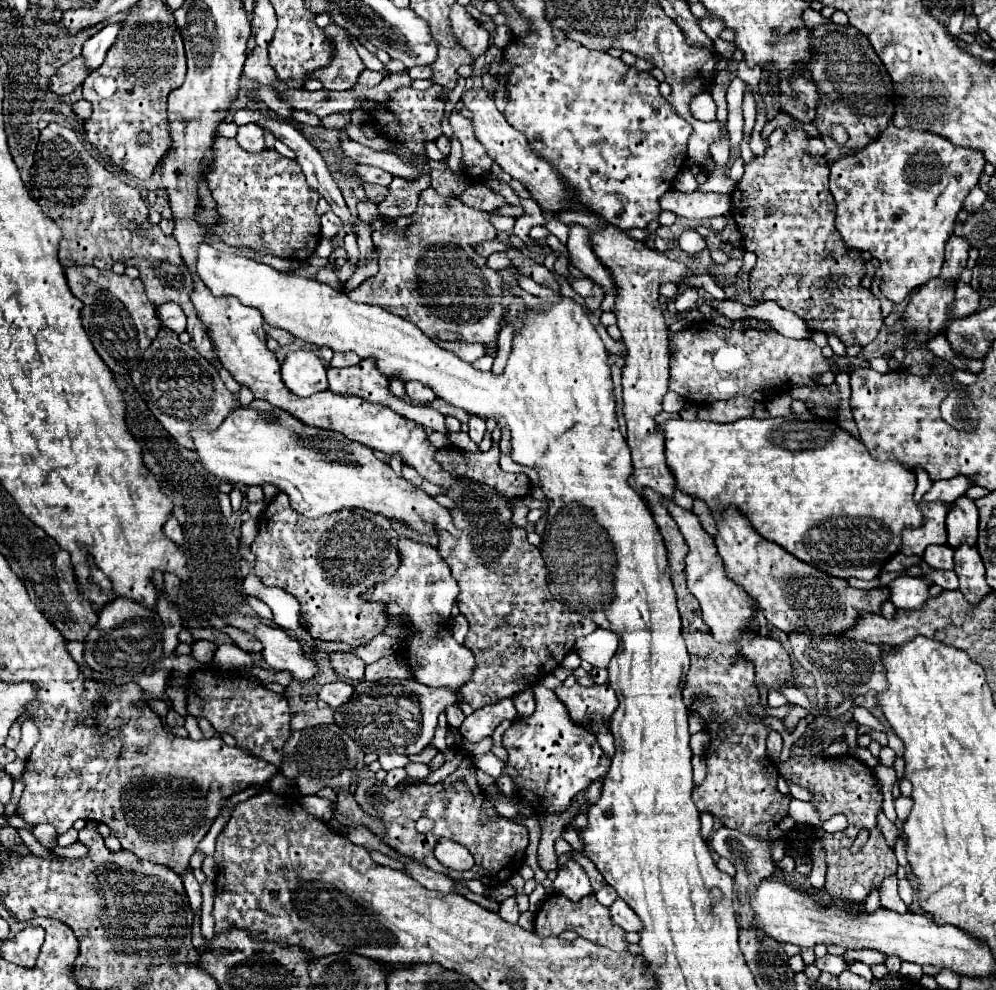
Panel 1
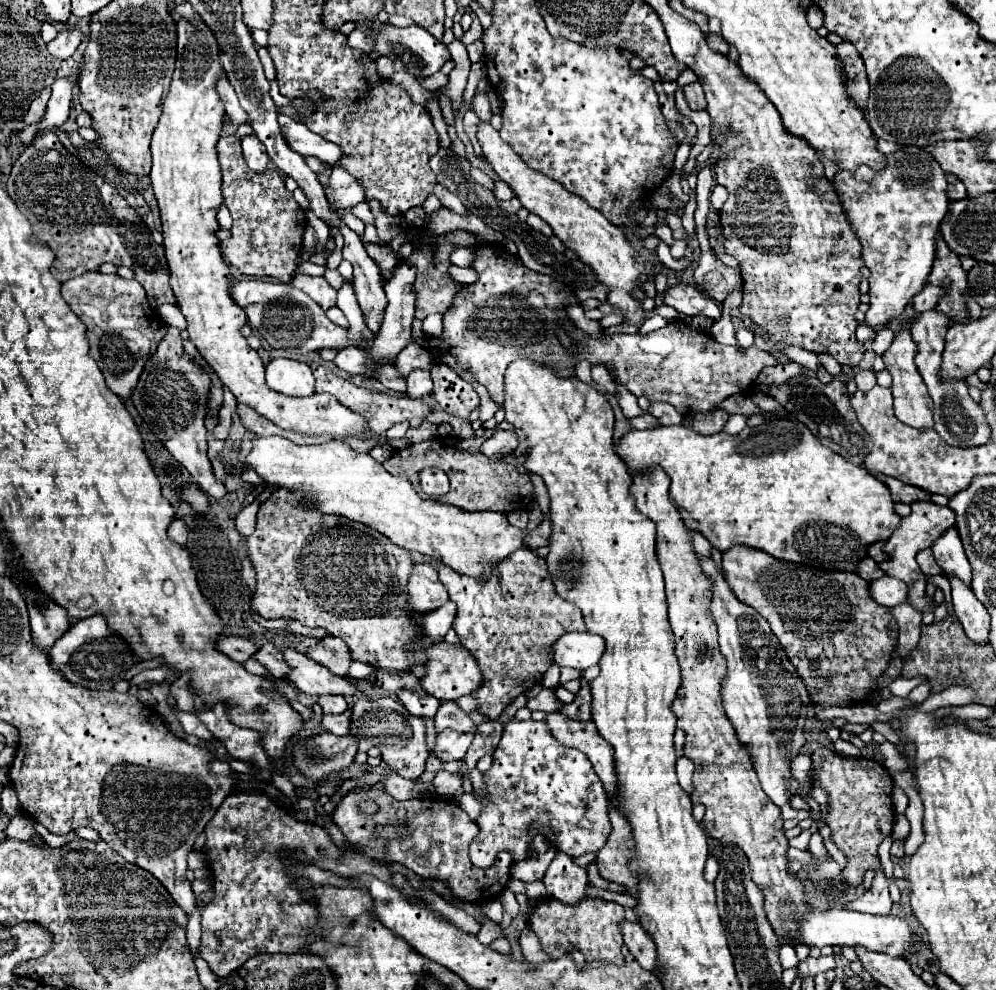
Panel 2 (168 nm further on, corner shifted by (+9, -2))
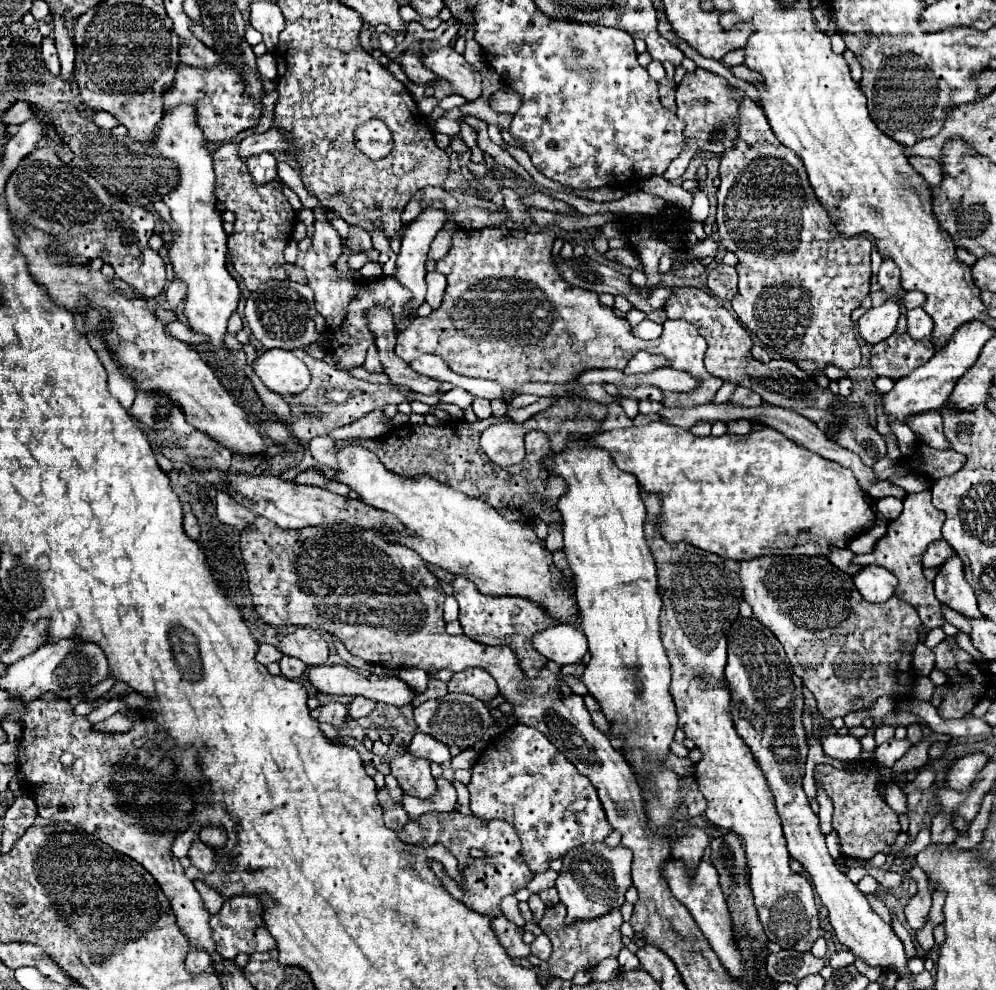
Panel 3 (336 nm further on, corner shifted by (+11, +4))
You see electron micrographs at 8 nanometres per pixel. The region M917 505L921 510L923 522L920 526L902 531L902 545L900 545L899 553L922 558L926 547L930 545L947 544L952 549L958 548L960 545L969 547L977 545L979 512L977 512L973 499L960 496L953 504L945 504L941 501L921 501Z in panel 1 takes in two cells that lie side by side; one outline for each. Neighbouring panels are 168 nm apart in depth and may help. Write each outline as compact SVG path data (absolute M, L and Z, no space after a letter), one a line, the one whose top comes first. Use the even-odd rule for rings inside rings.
M960 496L946 517L946 544L955 549L960 545L977 545L979 512L973 499Z
M941 501L917 504L921 510L923 522L920 526L902 531L902 545L899 553L908 556L923 557L926 547L946 544L946 517L952 511L953 504Z

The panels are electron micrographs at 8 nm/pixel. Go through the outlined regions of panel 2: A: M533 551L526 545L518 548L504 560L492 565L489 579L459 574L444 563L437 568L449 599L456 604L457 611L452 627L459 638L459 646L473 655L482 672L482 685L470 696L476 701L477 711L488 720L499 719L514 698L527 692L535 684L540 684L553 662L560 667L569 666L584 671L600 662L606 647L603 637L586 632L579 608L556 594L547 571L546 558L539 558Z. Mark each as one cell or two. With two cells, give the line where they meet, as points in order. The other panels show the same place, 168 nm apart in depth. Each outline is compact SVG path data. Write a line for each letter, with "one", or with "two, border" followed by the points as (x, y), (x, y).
A: two, border (585, 631), (573, 630), (563, 633), (552, 645), (554, 661)

